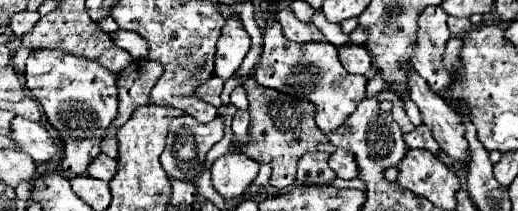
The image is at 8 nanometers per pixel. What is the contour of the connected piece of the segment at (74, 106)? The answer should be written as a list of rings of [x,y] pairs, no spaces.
[[[36,49],[30,53],[26,61],[26,89],[40,101],[46,121],[58,131],[60,141],[64,145],[64,153],[60,159],[60,169],[70,175],[84,175],[88,165],[102,153],[100,143],[104,139],[104,131],[110,127],[114,117],[118,115],[118,89],[116,89],[116,75],[96,61],[90,61],[82,55],[64,53],[62,49]]]

